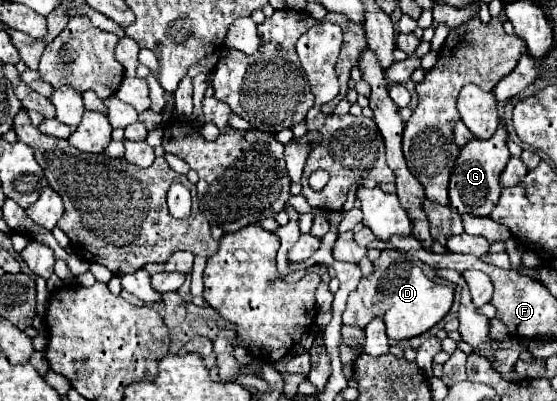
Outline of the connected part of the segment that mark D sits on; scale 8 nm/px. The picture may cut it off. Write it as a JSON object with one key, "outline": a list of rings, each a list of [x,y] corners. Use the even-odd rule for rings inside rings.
{"outline":[[[386,248],[386,250],[382,250],[380,258],[374,262],[374,272],[368,278],[362,278],[358,288],[348,296],[348,304],[346,304],[346,310],[342,314],[342,320],[344,320],[344,324],[364,328],[366,322],[370,322],[370,318],[382,316],[384,324],[386,324],[388,338],[390,340],[404,340],[404,338],[418,336],[418,334],[430,330],[434,324],[438,324],[448,314],[452,300],[454,300],[454,288],[452,286],[436,284],[434,280],[424,276],[420,266],[416,266],[412,260],[400,260],[398,250]]]}

